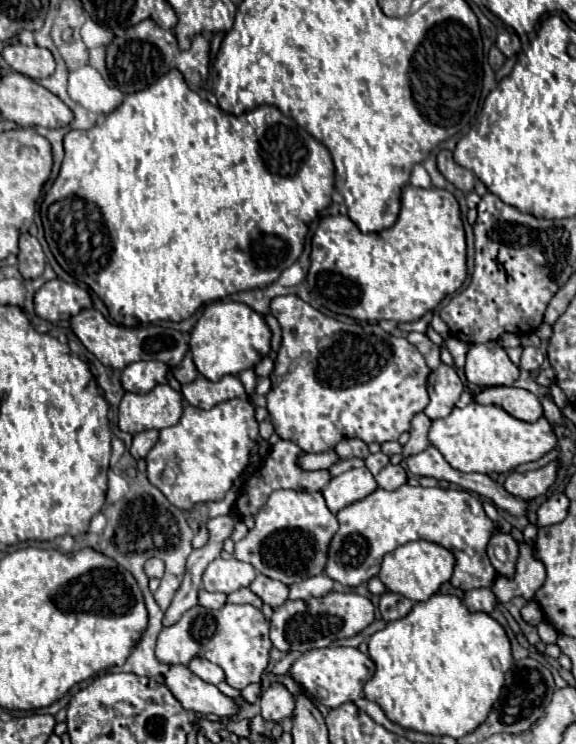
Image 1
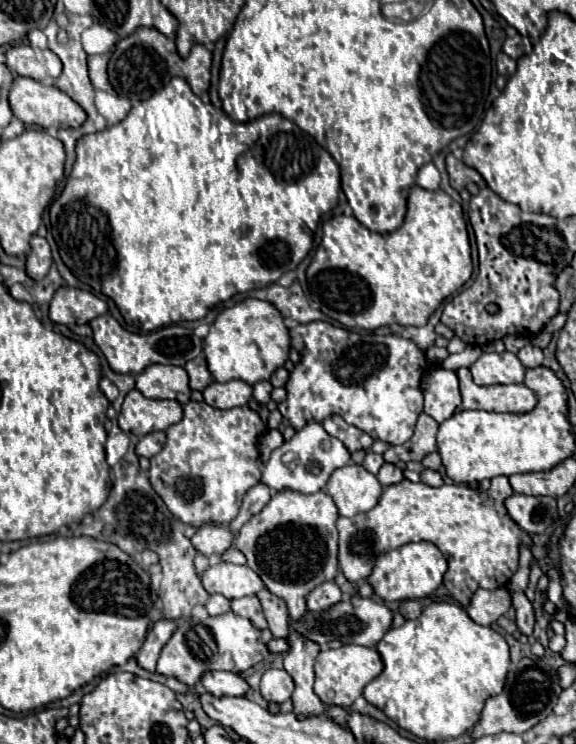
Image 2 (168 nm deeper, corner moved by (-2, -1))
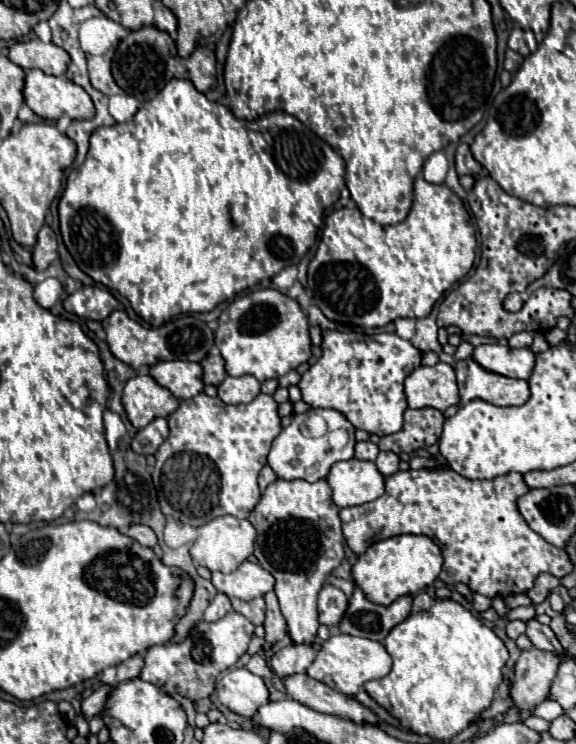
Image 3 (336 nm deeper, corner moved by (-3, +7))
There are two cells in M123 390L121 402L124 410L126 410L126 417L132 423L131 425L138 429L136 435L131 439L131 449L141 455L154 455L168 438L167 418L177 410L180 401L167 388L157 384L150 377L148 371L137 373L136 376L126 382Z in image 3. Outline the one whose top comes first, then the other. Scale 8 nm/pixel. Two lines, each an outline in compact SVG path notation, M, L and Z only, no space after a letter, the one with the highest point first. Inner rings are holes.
M142 371L126 382L121 402L125 414L135 429L142 429L155 418L168 418L180 404L172 395L152 379L148 371Z
M155 418L146 427L138 429L131 439L131 449L141 455L154 455L167 440L169 427L166 418Z

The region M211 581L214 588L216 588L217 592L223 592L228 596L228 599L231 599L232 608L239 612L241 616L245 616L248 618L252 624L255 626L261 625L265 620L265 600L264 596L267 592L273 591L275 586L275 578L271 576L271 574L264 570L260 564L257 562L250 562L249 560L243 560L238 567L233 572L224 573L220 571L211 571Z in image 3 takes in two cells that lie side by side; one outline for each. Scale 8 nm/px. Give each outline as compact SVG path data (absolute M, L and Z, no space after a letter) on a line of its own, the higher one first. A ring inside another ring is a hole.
M243 560L233 572L224 573L220 571L211 571L211 581L217 592L223 592L228 596L228 599L239 600L252 600L257 597L264 597L267 592L273 591L275 586L275 578L271 574L264 570L257 562L250 562L249 560Z
M257 597L252 600L231 599L232 608L241 616L248 618L255 626L261 625L265 620L265 600Z

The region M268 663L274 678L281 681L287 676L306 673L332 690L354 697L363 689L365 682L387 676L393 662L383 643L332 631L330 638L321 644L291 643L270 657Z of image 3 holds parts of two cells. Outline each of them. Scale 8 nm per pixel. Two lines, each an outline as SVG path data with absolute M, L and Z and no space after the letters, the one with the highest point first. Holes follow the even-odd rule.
M332 631L330 638L319 645L315 660L305 673L336 692L354 697L363 689L365 682L387 676L392 663L392 657L383 643Z
M320 643L314 645L293 644L283 647L276 652L268 663L274 678L281 681L287 676L305 673L315 660Z

